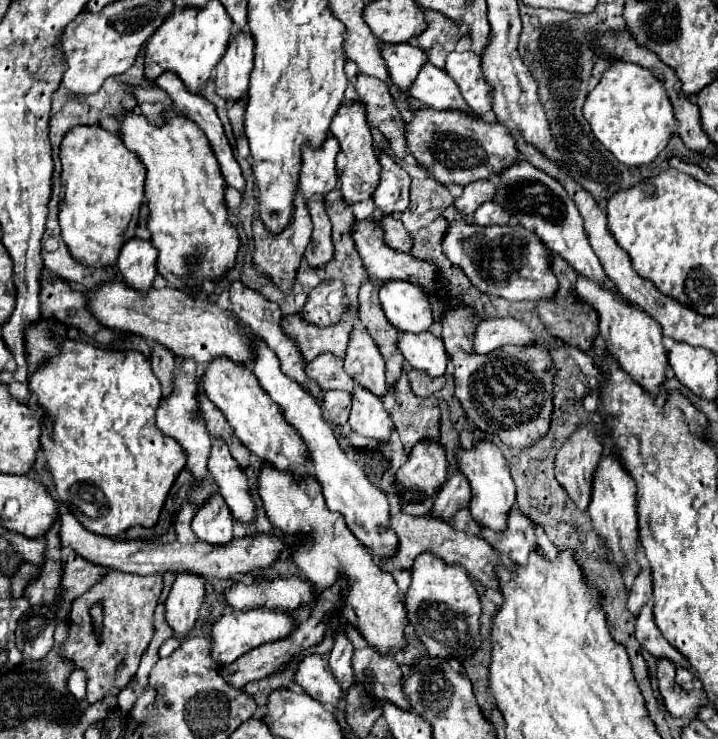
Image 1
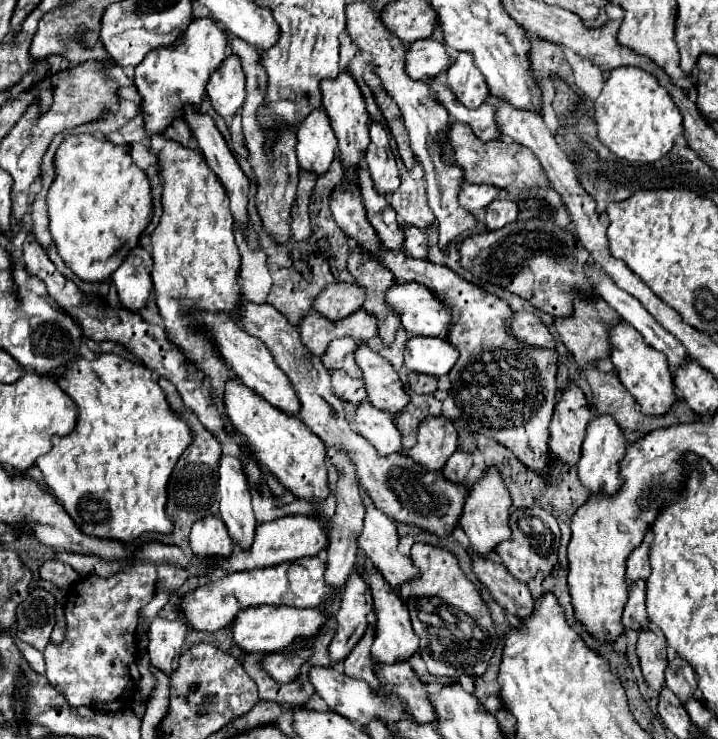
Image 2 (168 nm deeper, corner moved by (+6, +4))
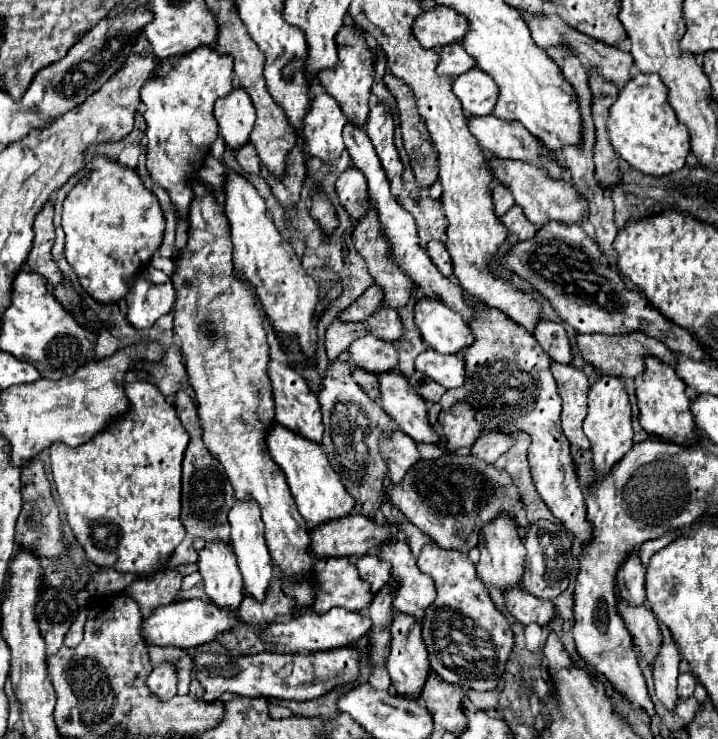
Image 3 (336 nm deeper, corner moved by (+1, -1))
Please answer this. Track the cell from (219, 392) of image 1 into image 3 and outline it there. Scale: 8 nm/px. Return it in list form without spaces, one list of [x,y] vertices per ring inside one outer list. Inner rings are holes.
[[[274,424],[270,430],[266,430],[266,448],[276,466],[284,472],[290,492],[296,500],[298,512],[304,516],[310,528],[324,524],[324,520],[334,520],[352,514],[354,510],[354,498],[344,490],[340,476],[332,470],[328,458],[322,454],[322,446],[318,442],[312,442],[304,438],[298,432],[292,432],[284,428],[282,424]]]

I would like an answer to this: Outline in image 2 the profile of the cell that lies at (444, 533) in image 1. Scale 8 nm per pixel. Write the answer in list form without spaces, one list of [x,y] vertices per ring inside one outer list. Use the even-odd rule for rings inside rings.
[[[471,555],[471,559],[475,575],[501,607],[505,607],[511,615],[519,619],[525,619],[533,613],[533,599],[527,583],[515,581],[515,577],[511,577],[505,565],[501,565],[497,559],[487,559],[477,555]]]

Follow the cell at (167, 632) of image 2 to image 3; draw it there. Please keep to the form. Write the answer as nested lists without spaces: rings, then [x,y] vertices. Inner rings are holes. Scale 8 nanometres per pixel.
[[[162,662],[156,666],[148,678],[148,688],[156,692],[160,700],[170,700],[176,694],[178,684],[178,668],[174,662]]]

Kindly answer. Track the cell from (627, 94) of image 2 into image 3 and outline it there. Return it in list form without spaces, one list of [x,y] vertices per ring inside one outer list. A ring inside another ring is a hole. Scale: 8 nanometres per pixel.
[[[636,74],[620,90],[618,100],[610,106],[608,134],[614,150],[634,170],[660,176],[684,166],[690,150],[688,128],[678,122],[674,108],[668,102],[668,88],[656,74]]]

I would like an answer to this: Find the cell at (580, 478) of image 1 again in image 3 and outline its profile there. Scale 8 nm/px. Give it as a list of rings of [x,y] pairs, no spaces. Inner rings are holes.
[[[552,362],[552,374],[556,378],[558,392],[562,398],[562,432],[572,446],[576,446],[578,450],[588,450],[588,438],[582,432],[582,422],[588,414],[588,380],[582,370],[576,370],[574,366],[558,364],[558,362]]]

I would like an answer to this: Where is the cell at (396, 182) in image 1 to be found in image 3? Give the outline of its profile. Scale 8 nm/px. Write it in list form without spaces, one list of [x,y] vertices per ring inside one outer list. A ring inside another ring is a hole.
[[[372,104],[372,110],[366,122],[366,132],[376,148],[376,154],[382,162],[382,168],[388,180],[392,180],[394,176],[402,176],[404,166],[394,146],[394,120],[390,110],[384,104]]]

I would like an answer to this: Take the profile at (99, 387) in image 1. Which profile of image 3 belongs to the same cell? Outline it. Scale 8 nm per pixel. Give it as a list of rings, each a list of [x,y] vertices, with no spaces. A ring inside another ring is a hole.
[[[138,380],[138,382],[126,382],[124,384],[124,390],[126,390],[126,396],[128,396],[128,402],[130,402],[130,410],[126,410],[122,416],[118,416],[116,420],[112,420],[108,424],[106,430],[102,430],[100,434],[96,434],[90,442],[86,444],[80,444],[76,448],[68,448],[66,444],[52,444],[50,446],[50,468],[52,468],[52,480],[56,484],[56,490],[58,490],[58,496],[62,500],[62,506],[64,506],[64,512],[66,512],[66,520],[76,536],[76,540],[80,542],[80,546],[84,548],[86,552],[86,558],[98,566],[112,566],[120,572],[132,572],[132,574],[152,574],[152,572],[158,572],[158,570],[164,570],[166,568],[166,560],[168,556],[174,552],[174,548],[184,540],[184,526],[180,522],[180,474],[182,474],[182,458],[184,458],[184,452],[186,452],[186,446],[190,442],[190,436],[188,432],[184,430],[180,418],[178,418],[178,412],[176,412],[176,406],[168,404],[166,402],[166,396],[150,382],[146,380]]]

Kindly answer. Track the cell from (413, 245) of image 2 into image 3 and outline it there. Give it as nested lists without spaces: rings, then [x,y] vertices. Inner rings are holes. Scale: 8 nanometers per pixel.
[[[432,240],[432,242],[426,244],[426,252],[428,252],[430,260],[434,262],[434,266],[436,266],[446,278],[450,278],[450,276],[452,276],[452,260],[448,258],[446,246],[444,246],[442,242]]]

